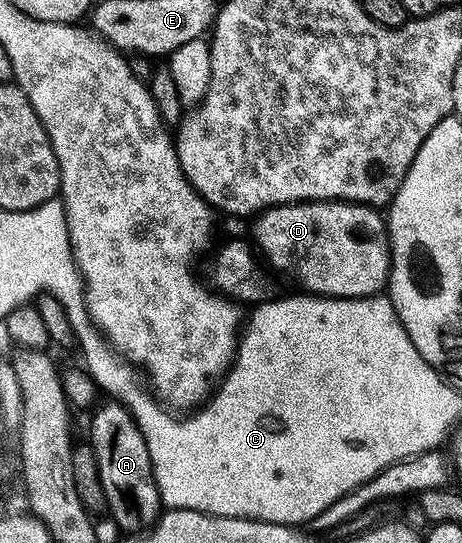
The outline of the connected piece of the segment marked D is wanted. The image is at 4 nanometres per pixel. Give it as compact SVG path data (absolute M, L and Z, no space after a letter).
M297 202L289 206L272 206L271 209L262 211L254 219L255 242L263 249L263 254L279 270L288 270L302 289L309 294L318 294L324 298L369 298L380 293L379 290L388 285L391 276L391 243L389 241L389 226L378 209L373 206L363 206L359 202Z

